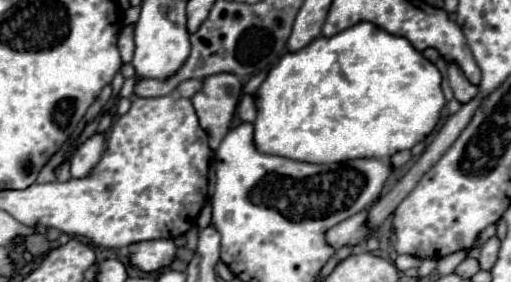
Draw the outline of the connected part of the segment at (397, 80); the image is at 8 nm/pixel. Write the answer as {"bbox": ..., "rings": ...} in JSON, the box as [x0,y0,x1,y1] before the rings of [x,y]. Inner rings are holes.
{"bbox":[254,23,444,163],"rings":[[[358,23],[354,27],[344,29],[342,33],[334,37],[318,37],[310,45],[306,45],[302,51],[286,53],[266,75],[258,91],[254,93],[256,99],[256,121],[254,121],[254,145],[260,153],[270,153],[278,157],[288,157],[294,161],[306,161],[306,163],[340,163],[348,159],[360,159],[360,157],[390,157],[396,151],[412,149],[414,143],[426,139],[432,129],[436,127],[440,119],[440,109],[444,105],[444,95],[440,89],[440,71],[428,63],[422,53],[418,53],[404,37],[394,37],[386,33],[384,29],[378,29],[372,23]]]}

